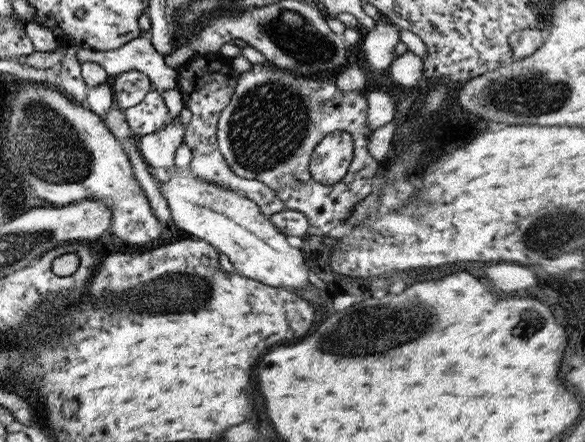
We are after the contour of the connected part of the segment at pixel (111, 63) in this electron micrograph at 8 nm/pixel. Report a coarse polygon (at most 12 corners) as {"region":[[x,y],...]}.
{"region":[[139,36],[114,50],[80,46],[78,62],[94,61],[114,77],[142,72],[157,92],[176,87],[164,64]]}

